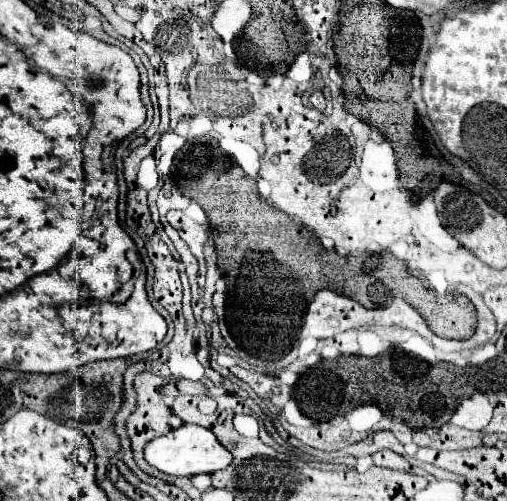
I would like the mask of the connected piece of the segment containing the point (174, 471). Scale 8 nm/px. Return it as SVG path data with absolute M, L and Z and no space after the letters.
M181 424L177 430L169 430L165 436L157 436L149 440L143 448L145 460L163 474L171 476L195 476L195 474L211 474L223 470L231 464L231 454L219 444L215 434L197 424Z

